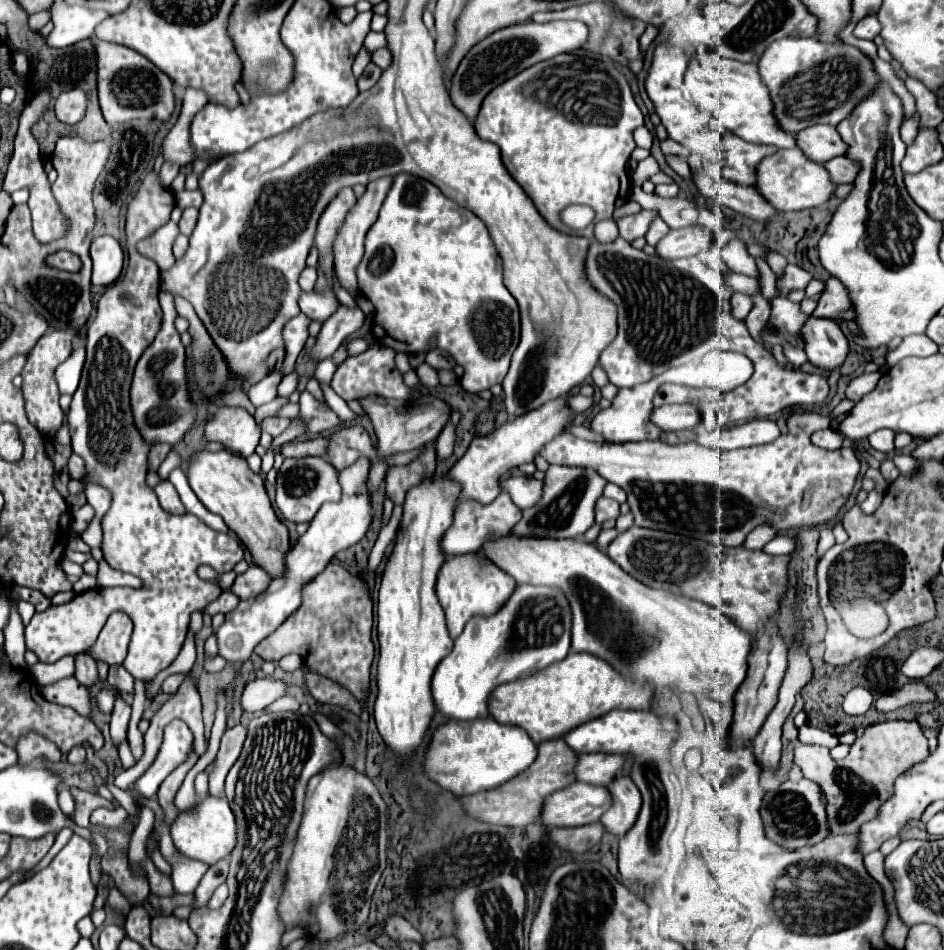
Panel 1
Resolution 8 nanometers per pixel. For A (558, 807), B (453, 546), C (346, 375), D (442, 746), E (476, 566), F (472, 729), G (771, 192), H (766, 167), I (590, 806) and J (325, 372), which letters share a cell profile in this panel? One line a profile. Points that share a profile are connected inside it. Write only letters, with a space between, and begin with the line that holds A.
A I
B
C
D F
E
G H
J

